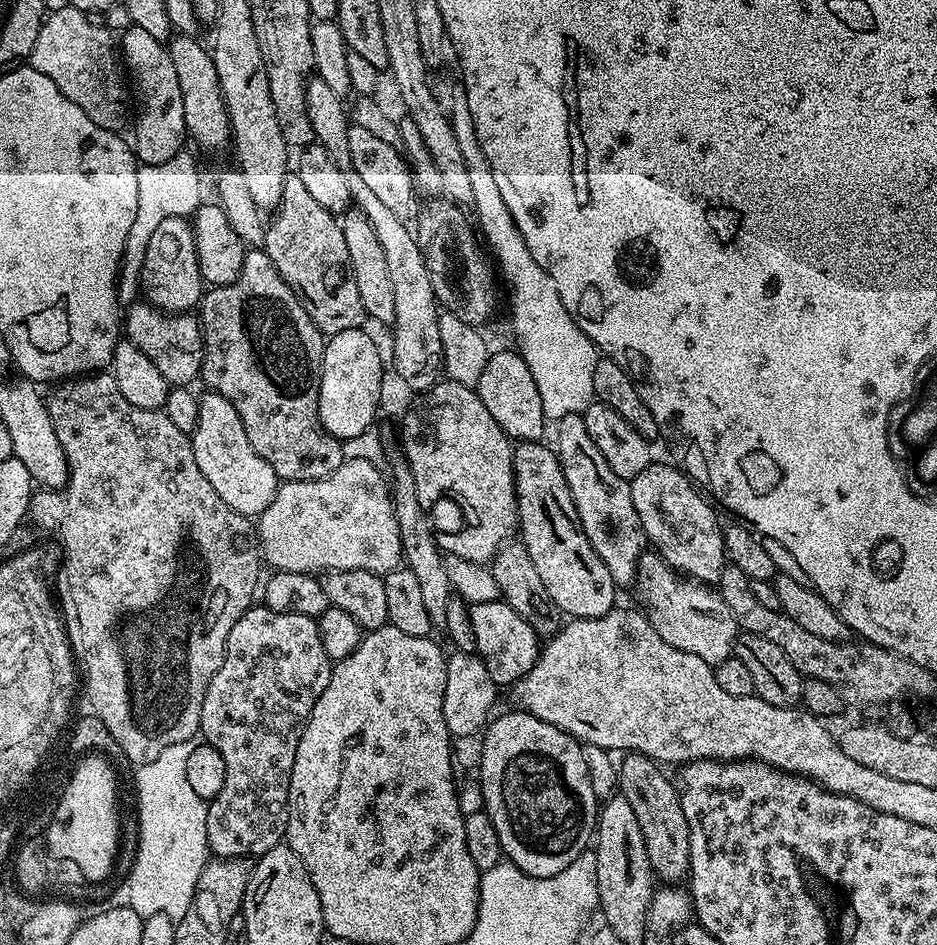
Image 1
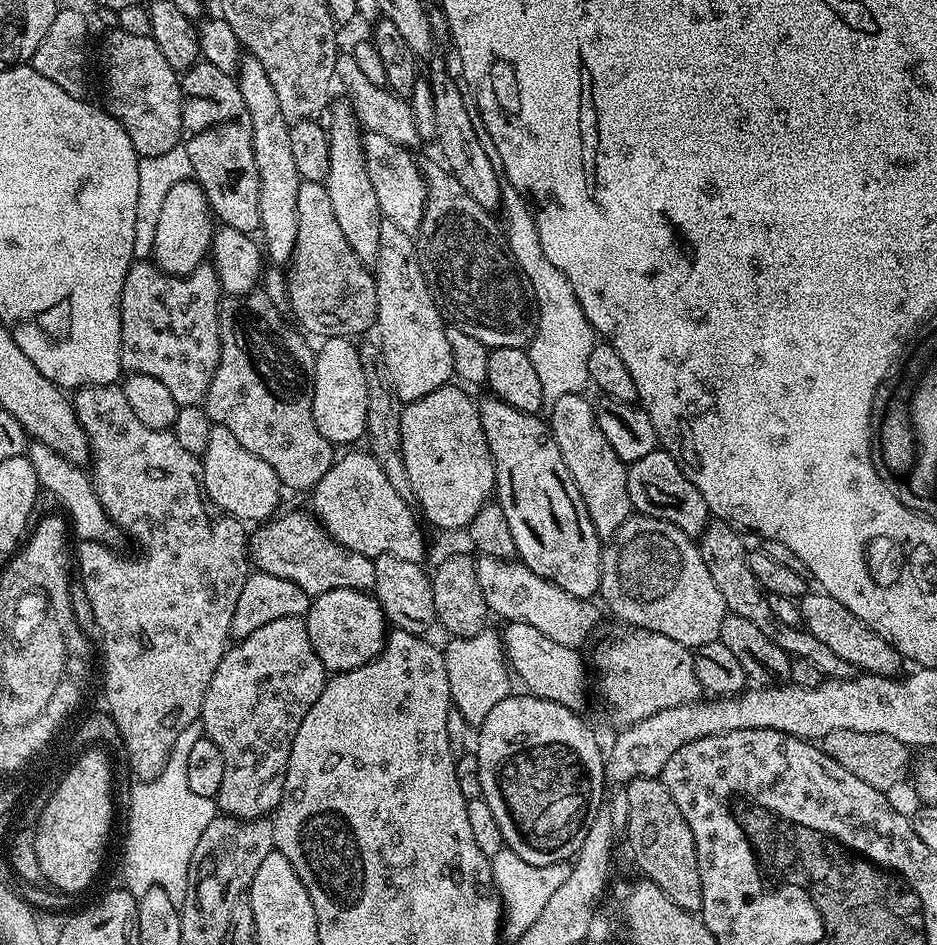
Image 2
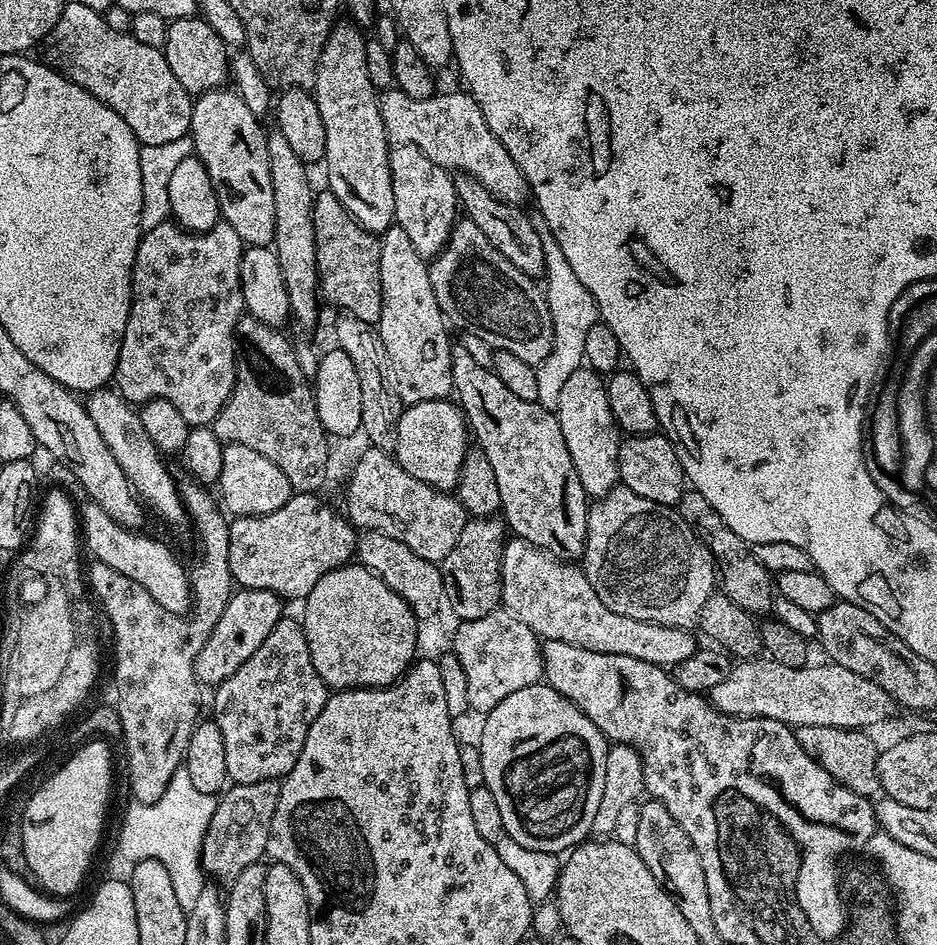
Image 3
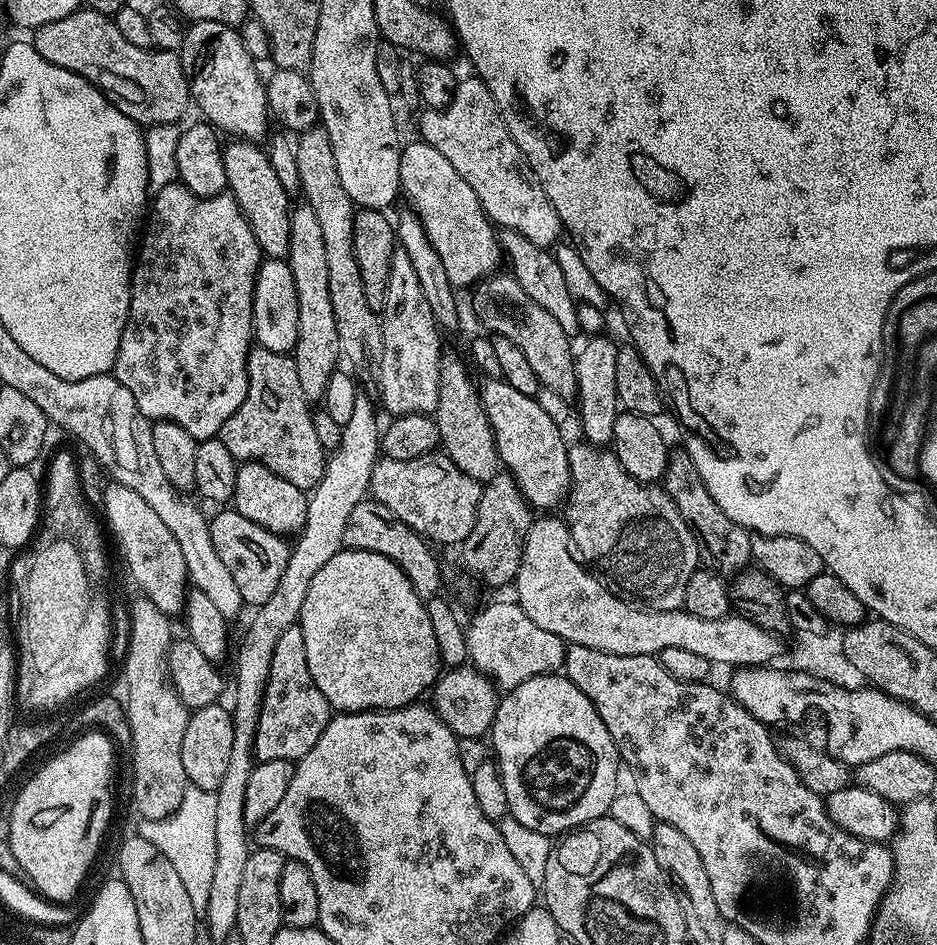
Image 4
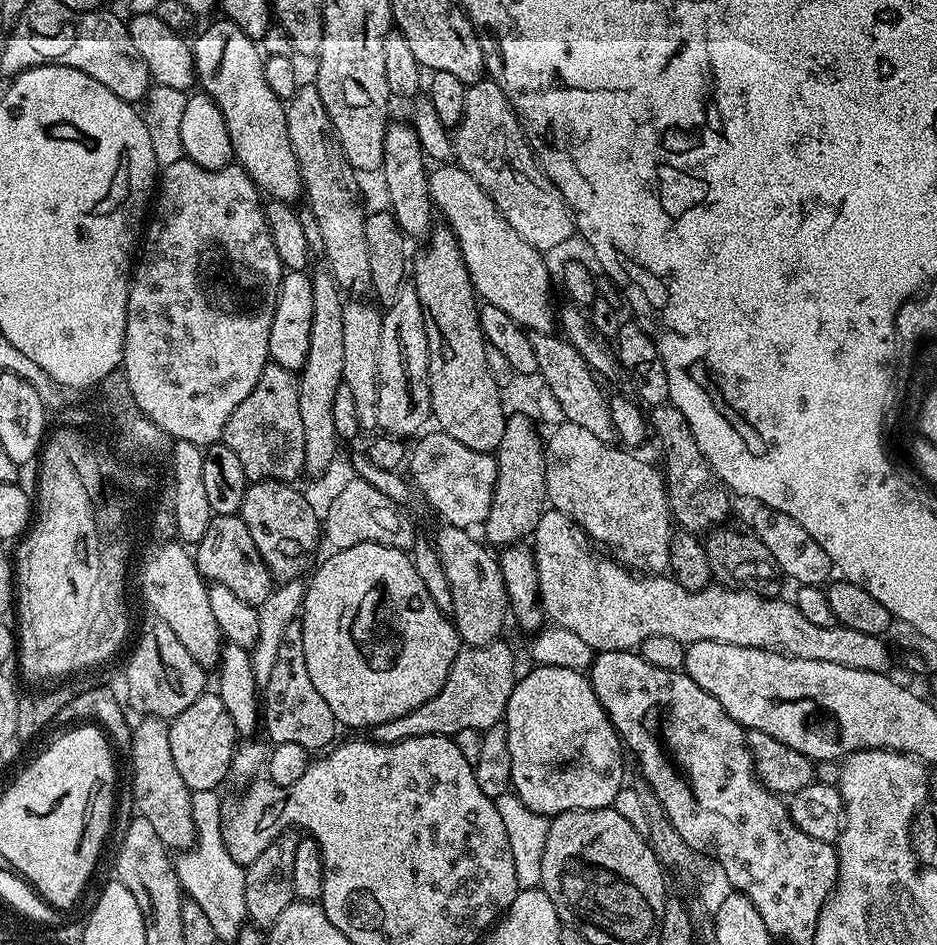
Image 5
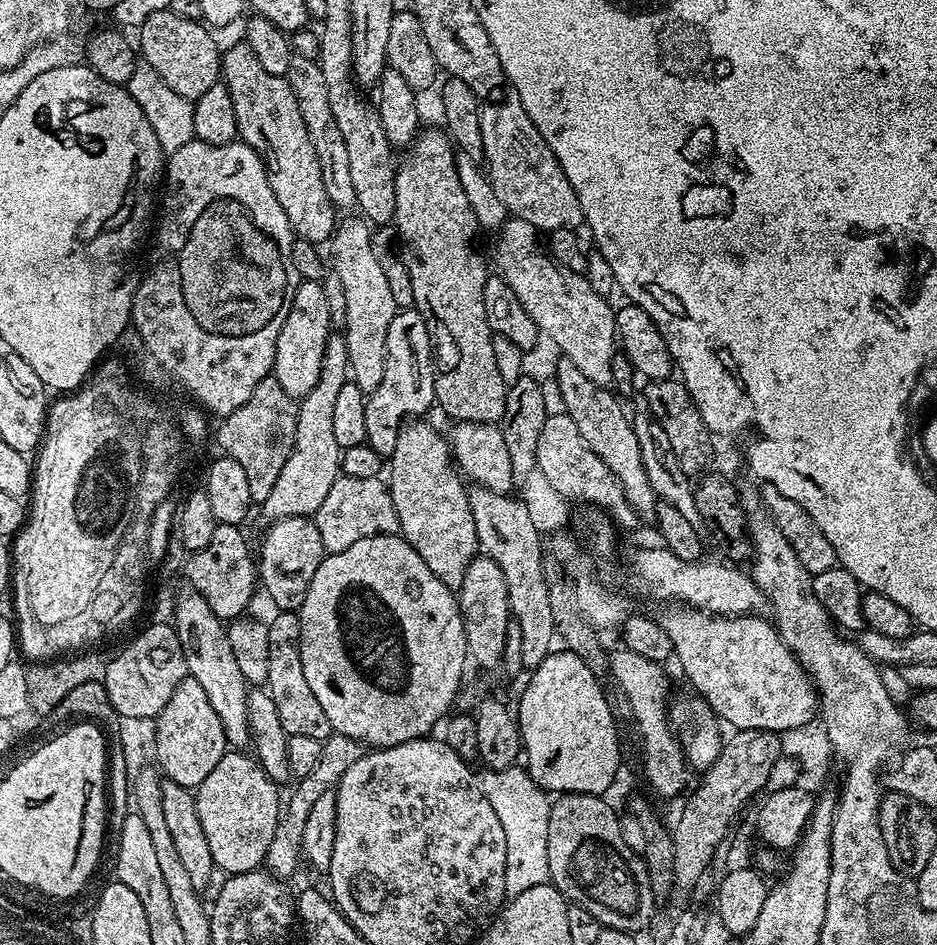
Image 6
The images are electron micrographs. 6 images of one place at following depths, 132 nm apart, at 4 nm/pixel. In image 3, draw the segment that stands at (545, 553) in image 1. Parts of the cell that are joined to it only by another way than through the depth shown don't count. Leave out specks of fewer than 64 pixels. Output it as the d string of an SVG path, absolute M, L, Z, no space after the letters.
M458 342L452 345L450 374L455 403L464 411L464 419L475 443L484 451L494 469L500 512L511 535L530 542L557 560L572 562L583 557L590 498L584 493L582 482L578 482L578 474L574 470L574 462L570 462L570 450L566 450L566 438L562 438L562 426L558 426L555 411L542 407L535 400L517 398L498 378L498 374L494 374L491 368L478 366L466 346Z

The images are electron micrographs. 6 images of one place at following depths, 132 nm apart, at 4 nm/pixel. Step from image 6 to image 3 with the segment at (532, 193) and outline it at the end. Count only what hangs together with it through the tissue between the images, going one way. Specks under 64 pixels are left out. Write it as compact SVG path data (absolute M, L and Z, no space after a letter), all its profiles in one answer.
M393 86L379 93L382 126L392 144L413 144L438 166L447 168L456 174L463 174L482 182L494 198L507 204L523 205L530 193L526 178L518 170L514 158L498 142L494 130L486 126L478 102L467 91L441 91L430 98L410 98Z

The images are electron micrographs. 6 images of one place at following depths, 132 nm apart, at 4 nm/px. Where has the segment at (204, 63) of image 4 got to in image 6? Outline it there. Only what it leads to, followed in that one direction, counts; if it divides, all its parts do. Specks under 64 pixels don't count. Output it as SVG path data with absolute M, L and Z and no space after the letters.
M240 42L233 48L223 49L222 82L230 90L234 102L239 139L262 157L270 190L274 190L278 206L286 210L293 233L317 246L323 245L323 240L324 243L331 241L338 223L338 210L330 202L330 194L326 194L322 166L318 166L314 142L310 142L306 122L302 122L302 110L298 110L298 98L294 98L287 76L262 70L258 54L250 50L248 43Z

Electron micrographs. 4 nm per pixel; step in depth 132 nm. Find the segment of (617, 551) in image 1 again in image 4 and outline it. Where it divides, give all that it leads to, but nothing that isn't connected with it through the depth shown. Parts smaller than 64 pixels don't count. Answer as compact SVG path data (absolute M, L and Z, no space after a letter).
M592 334L581 346L580 352L575 353L576 361L576 398L575 407L580 407L580 428L584 431L583 439L587 443L597 446L611 445L614 434L614 422L618 415L618 401L616 398L616 387L618 386L618 344L608 337L608 334Z

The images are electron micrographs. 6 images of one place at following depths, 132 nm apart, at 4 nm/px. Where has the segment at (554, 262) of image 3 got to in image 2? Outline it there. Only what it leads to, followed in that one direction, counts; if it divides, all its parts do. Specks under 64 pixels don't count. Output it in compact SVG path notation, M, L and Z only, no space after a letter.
M501 179L500 182L498 212L502 217L506 247L522 270L522 274L526 274L530 286L534 286L536 306L540 309L538 330L526 351L530 362L534 362L534 370L538 373L539 380L542 381L545 405L550 406L558 398L562 398L562 394L583 393L584 387L589 387L590 350L598 343L598 336L593 332L586 314L582 314L582 306L566 274L562 274L562 270L558 270L558 266L553 266L550 258L542 254L542 246L538 242L538 226L531 203L506 179Z

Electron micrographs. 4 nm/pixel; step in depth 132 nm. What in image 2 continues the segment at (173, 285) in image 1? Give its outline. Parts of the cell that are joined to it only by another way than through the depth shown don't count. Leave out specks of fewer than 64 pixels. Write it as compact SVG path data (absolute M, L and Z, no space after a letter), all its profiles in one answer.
M195 179L178 182L166 194L166 199L162 201L162 210L158 217L158 230L154 238L151 259L157 268L168 276L189 276L199 264L205 263L212 246L212 233L214 231L214 217L212 207L208 205L206 194L196 183Z

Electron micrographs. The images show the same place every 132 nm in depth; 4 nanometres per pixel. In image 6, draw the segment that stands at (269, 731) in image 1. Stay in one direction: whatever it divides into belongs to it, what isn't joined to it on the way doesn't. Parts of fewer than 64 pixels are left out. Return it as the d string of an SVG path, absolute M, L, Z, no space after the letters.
M294 612L275 613L273 620L267 621L270 634L270 674L266 690L270 698L274 698L274 706L278 706L278 718L282 721L285 736L294 734L318 738L321 742L333 735L330 718L322 711L318 698L314 698L310 685L306 682L306 673L302 670L302 654L300 653L300 617Z

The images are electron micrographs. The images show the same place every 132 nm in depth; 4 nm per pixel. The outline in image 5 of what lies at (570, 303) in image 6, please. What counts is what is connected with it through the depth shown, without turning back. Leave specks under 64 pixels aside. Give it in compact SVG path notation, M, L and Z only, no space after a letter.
M441 163L431 169L428 189L437 213L445 216L447 227L456 233L466 270L476 287L476 295L484 304L506 310L514 322L532 334L544 334L554 324L554 308L548 305L548 264L545 257L530 242L526 242L506 222L498 206L474 182L465 168L455 163Z

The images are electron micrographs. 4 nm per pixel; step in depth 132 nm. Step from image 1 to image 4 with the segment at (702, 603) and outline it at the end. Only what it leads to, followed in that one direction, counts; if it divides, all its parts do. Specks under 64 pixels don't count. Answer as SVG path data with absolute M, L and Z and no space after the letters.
M587 442L579 443L573 443L568 450L570 487L566 493L566 531L579 559L591 565L595 575L620 599L653 612L681 611L686 598L686 582L701 567L702 549L695 532L682 518L682 514L678 514L678 506L674 506L670 494L666 494L663 487L643 484L626 474L615 451Z

